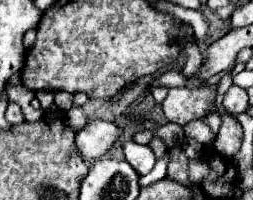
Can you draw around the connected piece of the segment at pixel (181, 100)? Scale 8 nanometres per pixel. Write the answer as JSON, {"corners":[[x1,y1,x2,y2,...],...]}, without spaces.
{"corners":[[202,84,200,88,170,88,166,100,162,102,164,116,168,122,186,126,190,120,204,118,214,106,216,92]]}

